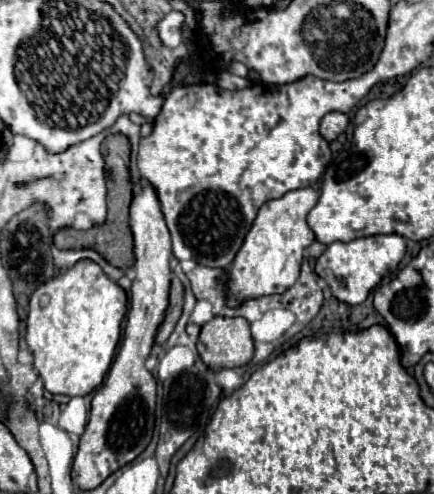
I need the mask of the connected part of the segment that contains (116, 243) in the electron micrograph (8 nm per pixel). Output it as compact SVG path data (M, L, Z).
M108 135L108 217L104 225L90 229L90 231L76 231L76 229L60 229L54 235L54 245L58 249L94 249L98 251L110 265L118 269L128 269L134 263L134 245L132 245L132 231L128 225L128 207L132 201L132 183L128 171L128 155L130 143L124 135Z

